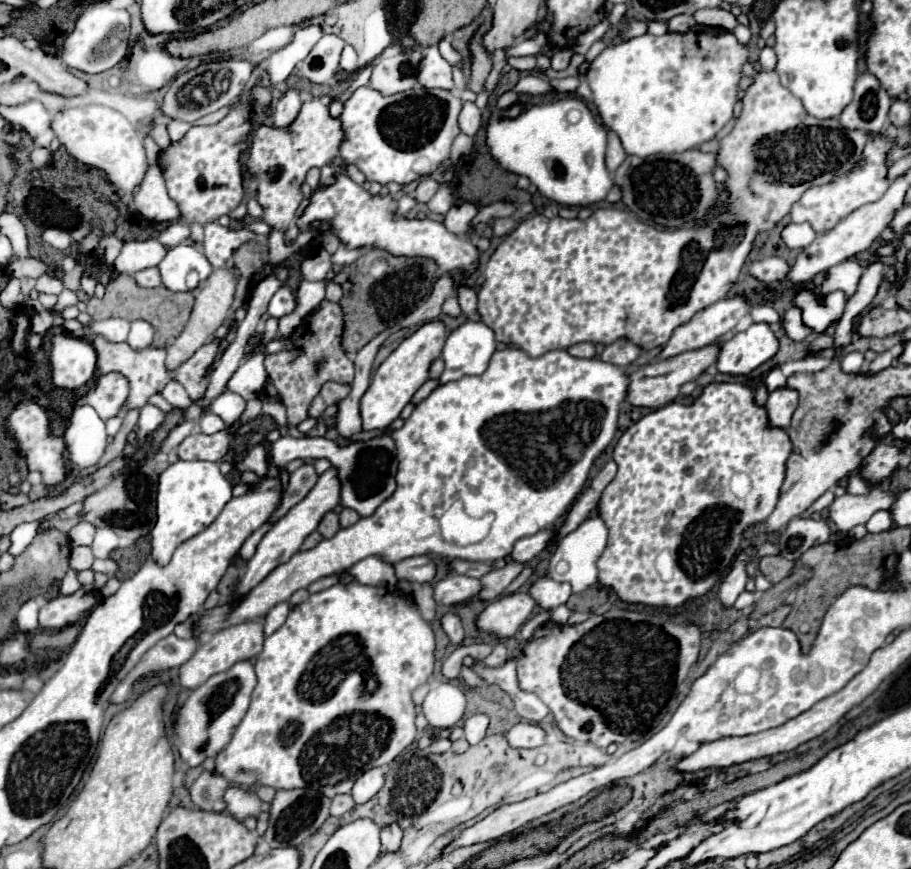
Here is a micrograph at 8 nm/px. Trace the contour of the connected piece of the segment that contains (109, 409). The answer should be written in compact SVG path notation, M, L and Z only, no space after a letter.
M108 372L108 376L100 376L98 382L86 392L86 396L76 400L76 406L90 404L102 420L114 418L128 398L128 380L120 376L120 372Z

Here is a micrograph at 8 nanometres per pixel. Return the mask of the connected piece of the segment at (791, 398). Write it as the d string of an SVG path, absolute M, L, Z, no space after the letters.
M784 386L784 388L776 388L774 392L770 392L770 396L766 400L770 424L788 428L790 418L796 410L796 404L798 404L798 396L796 396L796 392L792 392L792 388Z

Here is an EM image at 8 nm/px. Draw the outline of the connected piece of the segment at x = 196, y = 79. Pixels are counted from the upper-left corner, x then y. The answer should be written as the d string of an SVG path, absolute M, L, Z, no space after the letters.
M246 60L210 62L210 64L202 64L194 70L188 70L184 74L180 74L176 80L172 80L168 92L164 94L162 114L168 118L184 120L184 122L196 122L198 118L236 102L246 86L250 74L252 74L252 64Z

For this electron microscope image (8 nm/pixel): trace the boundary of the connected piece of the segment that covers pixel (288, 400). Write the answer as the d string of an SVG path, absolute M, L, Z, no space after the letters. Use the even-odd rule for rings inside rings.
M324 300L318 308L318 312L312 312L306 320L306 326L300 326L292 336L292 350L284 350L278 354L268 354L264 364L266 372L272 378L274 386L280 392L282 404L288 412L288 422L292 426L298 426L302 420L308 418L308 406L314 400L314 396L320 392L322 384L328 380L340 382L340 384L352 384L354 378L354 364L344 356L340 348L340 334L332 332L332 326L324 326L320 332L320 318L336 318L336 314L330 314L330 310L340 310L340 304ZM306 334L306 348L302 348L302 336Z

